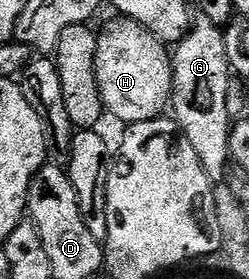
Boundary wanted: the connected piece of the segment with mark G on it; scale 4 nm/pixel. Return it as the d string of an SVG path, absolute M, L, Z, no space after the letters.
M198 16L193 19L190 31L179 40L172 50L174 64L174 93L172 117L188 136L188 144L196 148L204 172L211 182L218 184L231 165L230 127L232 119L228 112L228 88L232 71L228 52L224 48L224 33L212 20Z

